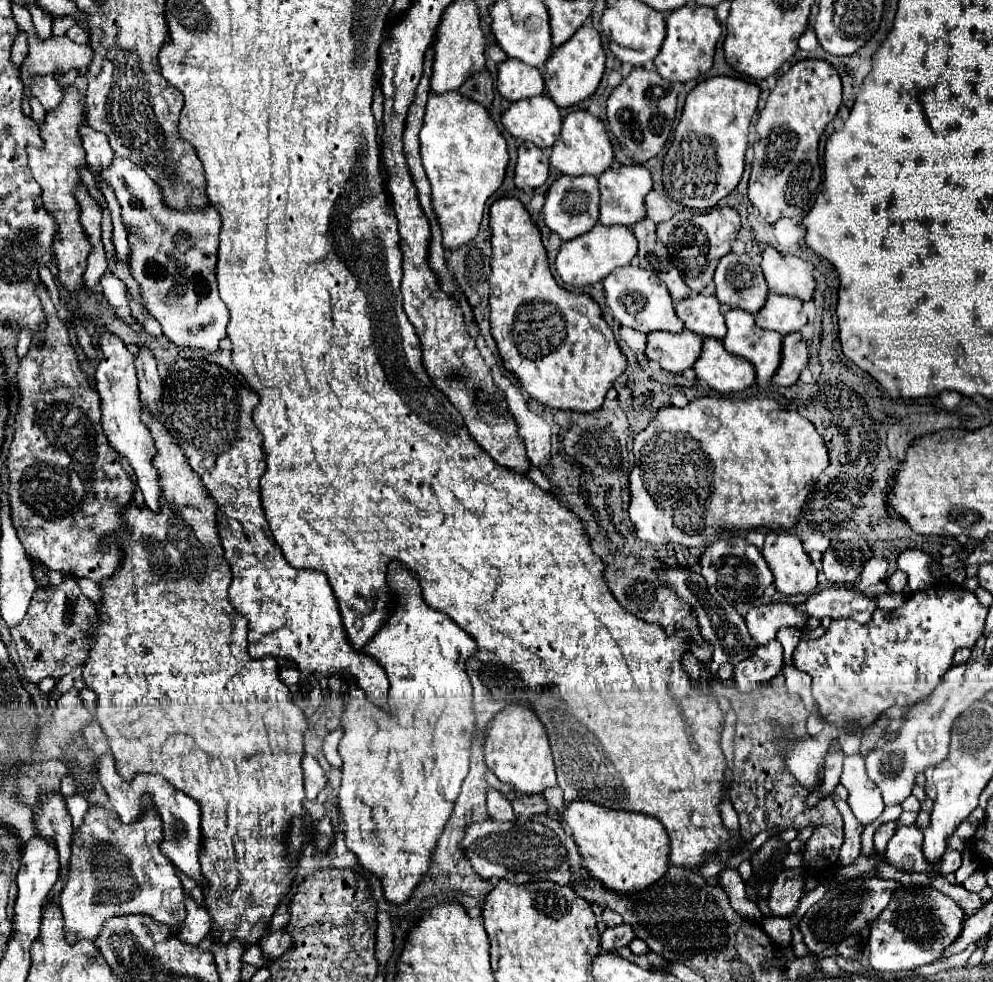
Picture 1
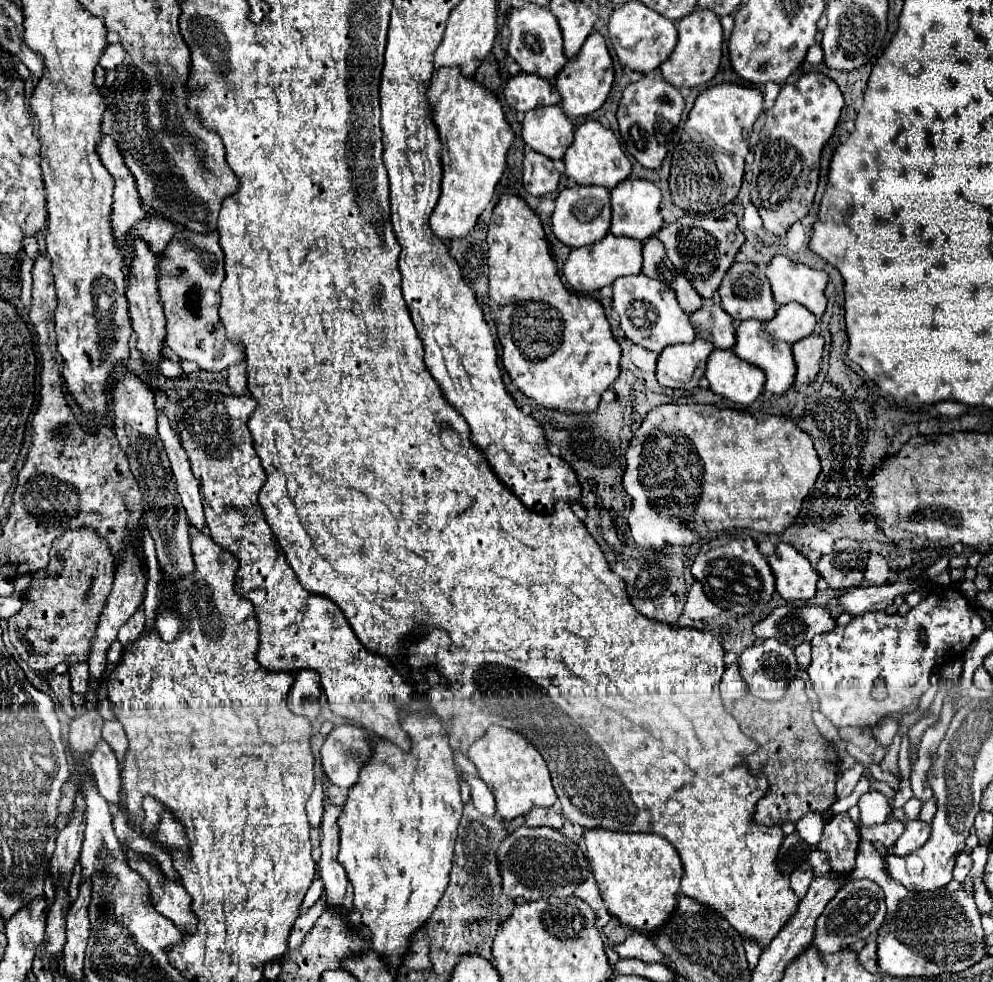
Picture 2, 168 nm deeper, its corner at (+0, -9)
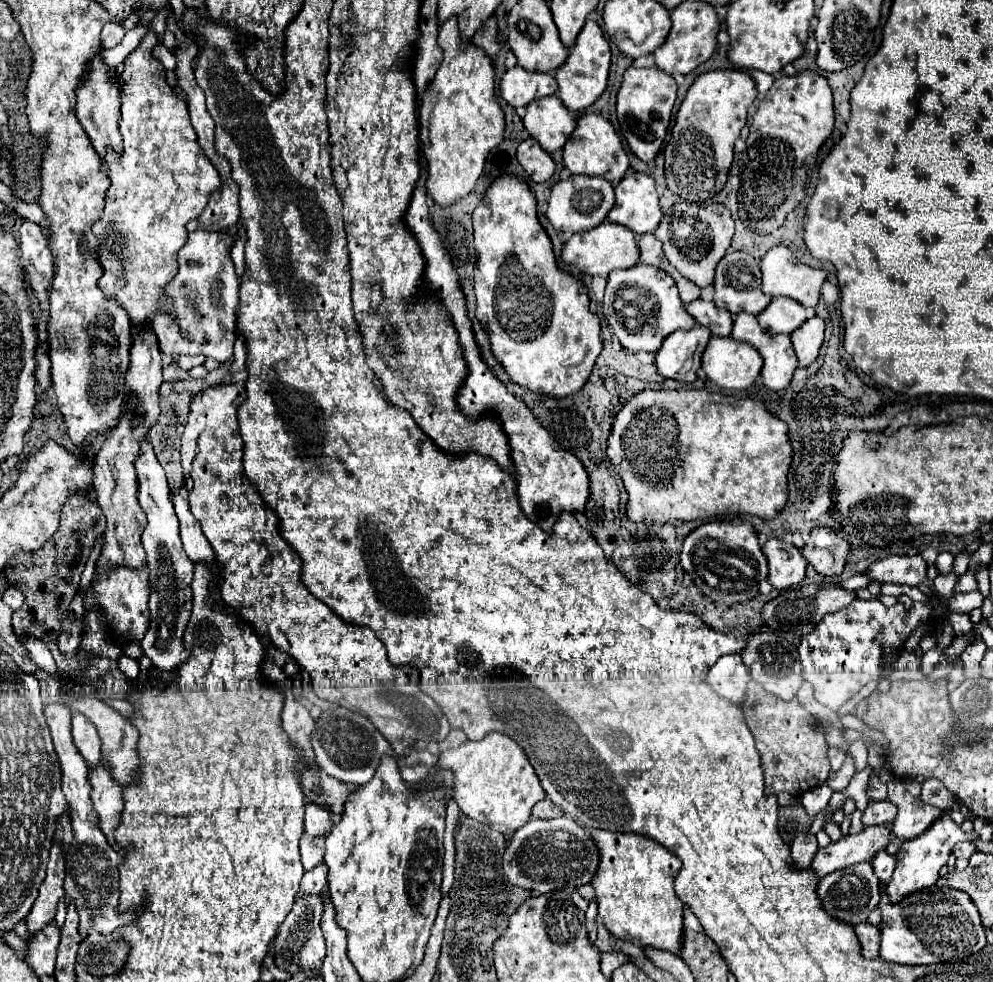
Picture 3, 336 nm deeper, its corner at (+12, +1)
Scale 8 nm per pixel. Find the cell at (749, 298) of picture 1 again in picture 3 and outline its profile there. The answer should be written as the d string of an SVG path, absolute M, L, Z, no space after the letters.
M729 252L721 258L717 264L717 274L715 274L715 306L721 310L729 310L731 314L739 312L749 312L753 316L759 316L771 302L771 296L761 292L761 270L759 262L751 254L743 252Z

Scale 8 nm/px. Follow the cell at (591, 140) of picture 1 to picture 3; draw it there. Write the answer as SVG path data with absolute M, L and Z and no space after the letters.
M585 114L579 118L573 138L565 144L563 162L571 170L571 174L587 174L587 176L603 176L605 180L617 184L625 172L629 170L629 156L623 150L623 144L613 128L613 124L599 114Z

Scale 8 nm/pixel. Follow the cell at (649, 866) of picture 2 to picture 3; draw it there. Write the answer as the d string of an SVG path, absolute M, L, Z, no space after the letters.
M593 830L593 840L597 842L601 850L601 866L597 870L597 878L593 878L591 886L597 894L599 904L599 918L605 924L605 928L639 948L659 948L673 954L679 954L683 946L683 908L685 904L679 900L673 888L673 880L681 870L681 860L671 854L669 850L661 848L661 844L637 836L637 834L619 834L619 832L607 832L607 830Z

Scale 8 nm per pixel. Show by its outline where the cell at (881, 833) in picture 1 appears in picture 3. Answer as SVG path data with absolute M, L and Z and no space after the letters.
M889 800L881 802L869 802L867 810L863 814L863 824L865 826L875 826L875 824L889 824L897 816L897 806Z

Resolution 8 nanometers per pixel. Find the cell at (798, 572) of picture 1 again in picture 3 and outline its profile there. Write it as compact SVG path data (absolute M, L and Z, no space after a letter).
M771 538L763 544L763 554L769 562L769 584L777 590L797 586L805 578L807 562L795 546L787 546L783 540Z

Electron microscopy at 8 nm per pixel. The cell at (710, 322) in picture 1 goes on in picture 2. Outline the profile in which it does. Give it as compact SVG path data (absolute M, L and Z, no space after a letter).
M703 306L697 312L689 314L689 322L695 328L697 336L703 340L709 340L715 348L729 350L735 344L735 328L731 324L729 314L717 306Z

